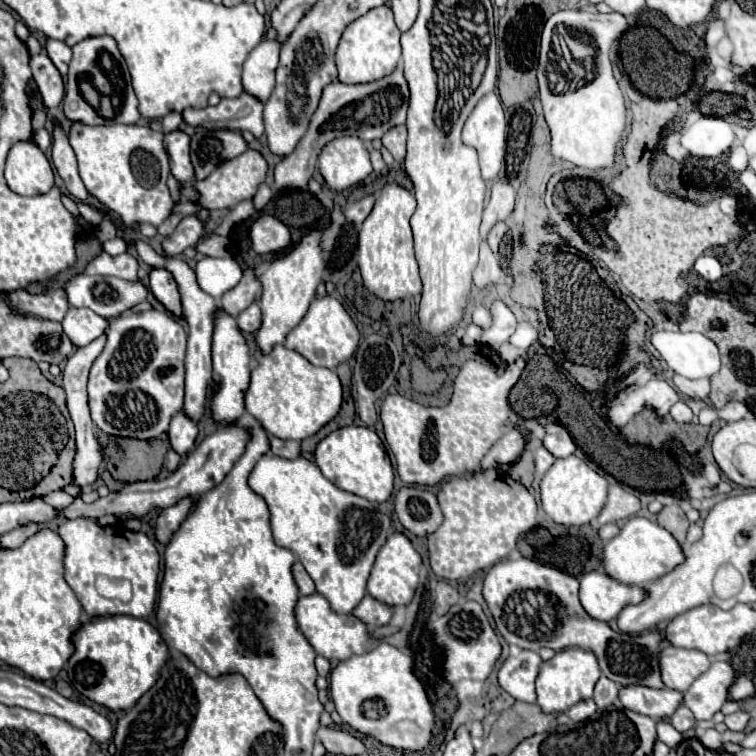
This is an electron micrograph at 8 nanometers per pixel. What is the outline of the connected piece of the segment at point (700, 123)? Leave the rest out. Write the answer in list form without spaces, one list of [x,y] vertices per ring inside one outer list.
[[[700,115],[690,127],[684,129],[682,147],[696,159],[710,159],[728,153],[734,143],[734,131],[730,123],[720,117]]]

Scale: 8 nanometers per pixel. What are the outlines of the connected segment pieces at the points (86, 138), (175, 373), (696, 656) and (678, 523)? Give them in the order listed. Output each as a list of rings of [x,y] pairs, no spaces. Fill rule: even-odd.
[[[72,123],[70,145],[78,157],[78,171],[86,189],[112,211],[122,225],[150,223],[158,227],[172,211],[172,197],[166,185],[170,163],[164,149],[164,133],[148,125],[86,125]]]
[[[152,309],[112,319],[106,329],[104,351],[96,357],[88,379],[88,401],[92,421],[104,433],[118,437],[152,439],[166,433],[170,427],[170,419],[182,409],[184,401],[184,355],[186,333],[174,315]]]
[[[664,647],[660,651],[660,673],[668,689],[684,693],[708,667],[710,659],[702,651],[678,647]]]
[[[678,505],[664,507],[664,509],[658,513],[658,521],[656,521],[656,523],[658,523],[660,527],[664,527],[666,531],[670,531],[670,533],[674,535],[674,539],[676,539],[680,545],[684,543],[690,521],[686,519],[684,511],[682,511]]]

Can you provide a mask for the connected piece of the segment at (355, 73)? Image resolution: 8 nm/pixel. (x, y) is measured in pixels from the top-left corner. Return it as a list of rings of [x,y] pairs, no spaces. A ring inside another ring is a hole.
[[[388,5],[376,7],[352,21],[336,49],[336,67],[342,83],[370,83],[390,75],[400,59],[400,31]]]

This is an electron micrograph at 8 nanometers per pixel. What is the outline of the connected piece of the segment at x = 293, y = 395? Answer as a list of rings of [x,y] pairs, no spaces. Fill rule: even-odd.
[[[284,345],[272,347],[270,353],[254,351],[254,361],[252,379],[244,393],[244,407],[248,417],[260,423],[270,435],[302,441],[314,435],[340,411],[342,385],[334,371],[314,367],[302,355],[286,349]]]

